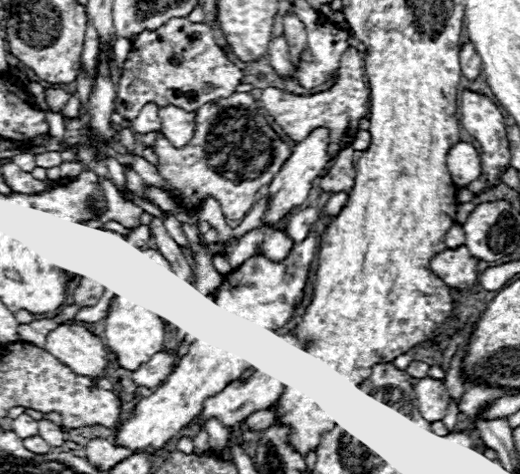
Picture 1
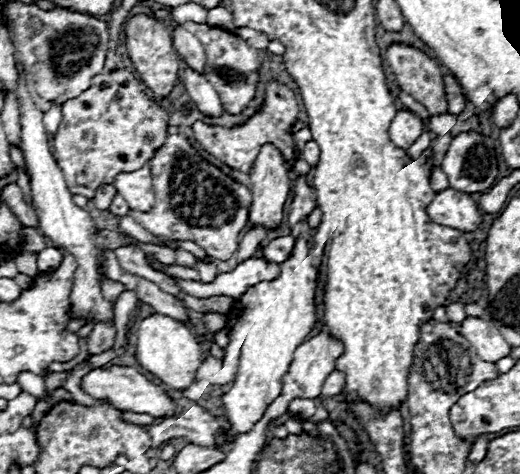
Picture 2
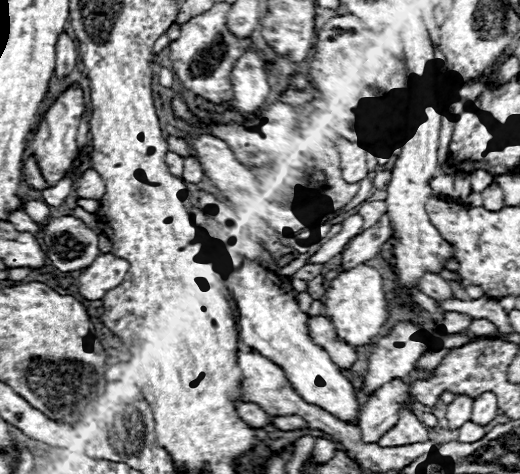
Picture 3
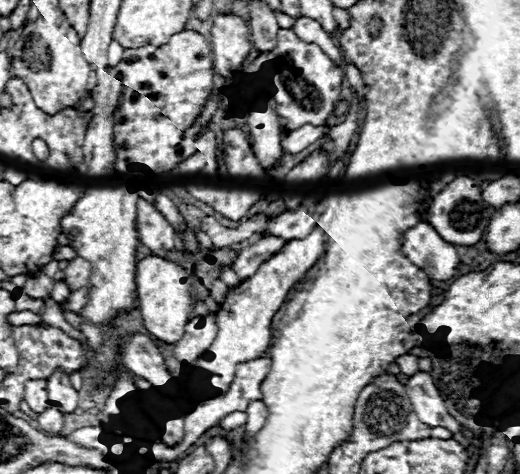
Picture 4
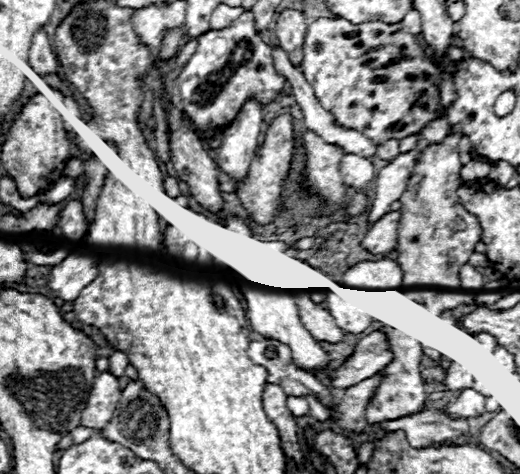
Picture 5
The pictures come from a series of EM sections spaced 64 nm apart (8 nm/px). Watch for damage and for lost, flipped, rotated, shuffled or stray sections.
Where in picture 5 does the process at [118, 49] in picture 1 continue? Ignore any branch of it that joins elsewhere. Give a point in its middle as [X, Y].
[410, 23]

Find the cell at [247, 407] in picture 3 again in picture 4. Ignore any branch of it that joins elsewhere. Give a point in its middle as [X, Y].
[257, 411]

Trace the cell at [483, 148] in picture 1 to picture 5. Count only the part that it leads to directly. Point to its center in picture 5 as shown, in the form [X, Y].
[36, 150]

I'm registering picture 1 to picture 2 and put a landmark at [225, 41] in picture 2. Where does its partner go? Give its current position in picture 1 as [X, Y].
[328, 34]

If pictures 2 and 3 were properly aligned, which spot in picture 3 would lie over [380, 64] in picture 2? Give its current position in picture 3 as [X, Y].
[87, 112]

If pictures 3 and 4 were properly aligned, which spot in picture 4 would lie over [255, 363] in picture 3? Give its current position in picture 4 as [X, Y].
[259, 365]

